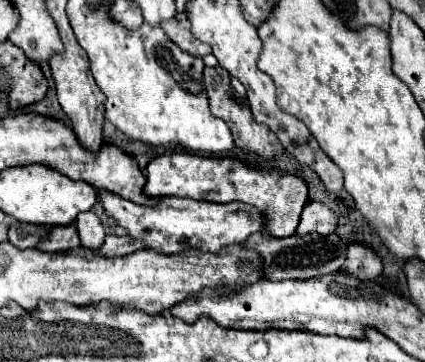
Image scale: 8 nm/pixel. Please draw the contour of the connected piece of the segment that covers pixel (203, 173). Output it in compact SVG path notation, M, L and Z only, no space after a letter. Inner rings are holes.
M166 151L148 163L146 177L148 183L144 187L144 193L148 197L174 195L210 203L250 203L266 213L266 227L262 233L272 237L294 235L302 207L308 201L308 185L300 177L278 169L250 167L232 157L198 157L184 151Z

